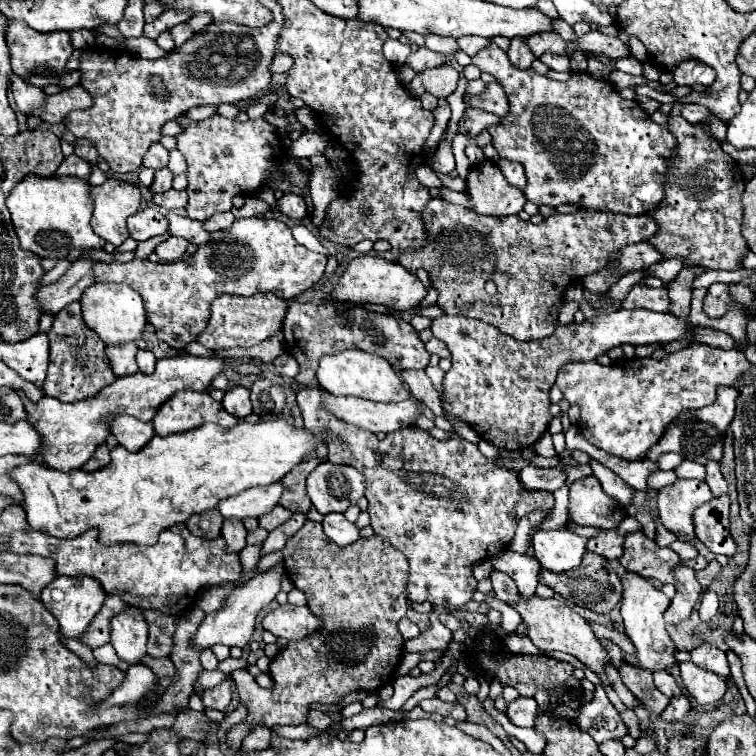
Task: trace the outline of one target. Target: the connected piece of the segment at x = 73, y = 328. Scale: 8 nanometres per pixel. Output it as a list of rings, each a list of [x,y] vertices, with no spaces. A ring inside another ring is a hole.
[[[80,302],[68,304],[68,308],[60,310],[60,314],[54,316],[52,328],[48,330],[48,338],[50,338],[50,364],[48,376],[42,384],[44,396],[54,396],[64,402],[76,402],[94,396],[96,392],[100,392],[100,388],[116,380],[116,374],[112,372],[110,360],[106,356],[106,344],[94,330],[90,330],[84,324]]]

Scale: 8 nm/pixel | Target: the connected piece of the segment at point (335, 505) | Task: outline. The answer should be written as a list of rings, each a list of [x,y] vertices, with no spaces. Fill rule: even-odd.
[[[322,462],[318,464],[308,480],[308,496],[314,508],[326,516],[330,512],[346,512],[350,506],[356,506],[364,496],[366,480],[352,466]]]

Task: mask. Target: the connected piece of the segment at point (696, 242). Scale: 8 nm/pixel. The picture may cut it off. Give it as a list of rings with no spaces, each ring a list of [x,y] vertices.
[[[682,116],[668,118],[668,130],[676,136],[678,146],[668,162],[664,180],[664,200],[650,212],[656,218],[660,232],[652,236],[650,244],[664,254],[664,258],[686,258],[686,264],[704,268],[736,270],[748,254],[748,244],[740,234],[742,226],[742,192],[744,176],[740,164],[722,152],[716,138],[706,130],[690,124]]]

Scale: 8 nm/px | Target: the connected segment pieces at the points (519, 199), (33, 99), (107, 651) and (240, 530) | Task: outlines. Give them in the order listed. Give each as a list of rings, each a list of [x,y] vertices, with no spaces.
[[[492,160],[470,168],[466,194],[470,198],[470,210],[486,216],[518,214],[526,204],[522,190],[514,188]]]
[[[12,76],[12,94],[16,100],[16,106],[26,114],[32,116],[36,108],[42,108],[46,102],[46,94],[40,88],[32,88],[32,84],[24,84],[18,76]]]
[[[104,644],[104,646],[96,648],[96,650],[94,650],[94,656],[96,656],[96,660],[98,660],[100,664],[106,664],[106,666],[116,666],[116,668],[120,668],[122,672],[128,668],[124,662],[120,662],[120,660],[118,660],[116,650],[112,648],[112,644]]]
[[[224,520],[222,538],[226,540],[226,552],[242,552],[246,546],[246,528],[238,520]]]

